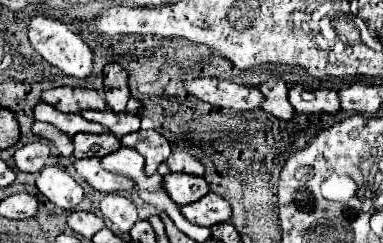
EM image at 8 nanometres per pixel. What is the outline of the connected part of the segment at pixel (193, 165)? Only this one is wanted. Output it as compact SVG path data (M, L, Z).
M175 150L175 152L171 152L171 156L159 166L157 172L159 172L161 176L171 174L171 172L185 172L185 174L203 176L205 166L203 166L195 156L191 156L189 152L185 152L185 150Z

